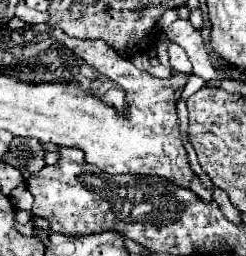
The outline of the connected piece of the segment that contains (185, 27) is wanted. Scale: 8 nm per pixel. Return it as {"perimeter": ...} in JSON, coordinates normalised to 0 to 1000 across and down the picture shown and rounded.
{"perimeter":[[[715,78],[699,86],[683,109],[675,109],[675,141],[732,172],[772,242],[780,242],[780,289],[829,305],[829,313],[902,313],[919,305],[919,258],[911,250],[862,250],[854,227],[846,227],[846,203],[829,188],[829,164],[821,164],[821,141],[813,141],[813,117],[780,102],[772,78]]]}

